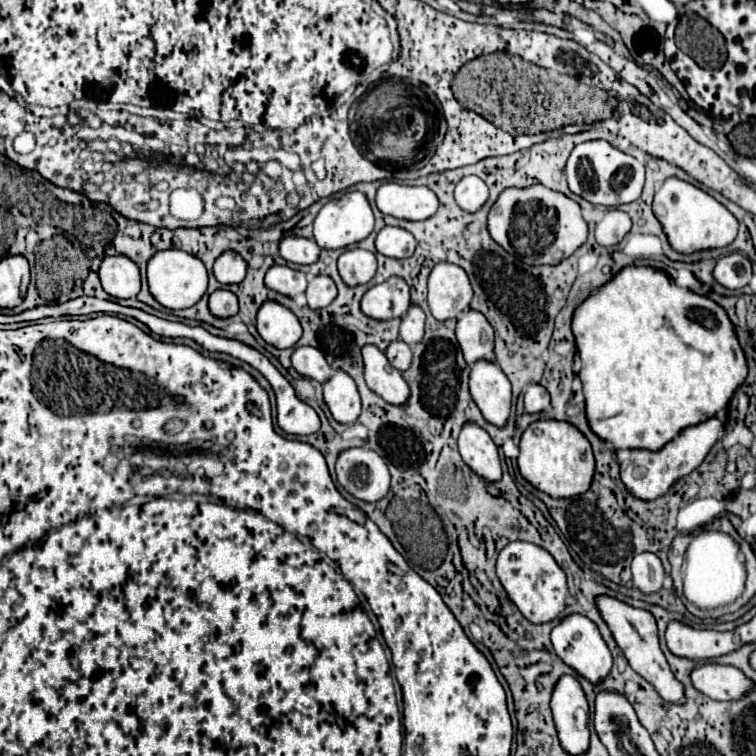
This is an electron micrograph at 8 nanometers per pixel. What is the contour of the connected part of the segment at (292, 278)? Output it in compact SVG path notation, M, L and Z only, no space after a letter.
M273 265L265 275L265 285L277 293L295 297L299 293L305 293L307 277L299 269L291 269L287 265Z

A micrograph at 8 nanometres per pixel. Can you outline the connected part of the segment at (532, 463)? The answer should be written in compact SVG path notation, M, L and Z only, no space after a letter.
M557 419L533 421L521 435L519 449L519 471L539 491L551 497L577 497L589 489L595 473L595 459L591 443L573 423Z

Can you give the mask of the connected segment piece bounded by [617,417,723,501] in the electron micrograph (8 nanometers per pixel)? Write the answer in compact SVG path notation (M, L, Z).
M711 417L703 423L691 425L683 429L675 439L671 439L663 449L649 451L649 449L621 449L617 451L617 459L621 465L621 479L625 487L639 499L657 499L667 493L667 489L679 479L695 471L711 451L711 447L719 441L719 431L723 423L717 417Z

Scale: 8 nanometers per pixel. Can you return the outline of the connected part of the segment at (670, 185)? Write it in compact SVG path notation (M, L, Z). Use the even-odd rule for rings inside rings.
M669 177L653 199L653 213L661 221L669 243L679 253L693 253L701 249L717 249L729 245L737 237L737 219L735 215L721 205L715 197L705 193L703 189L679 179Z

